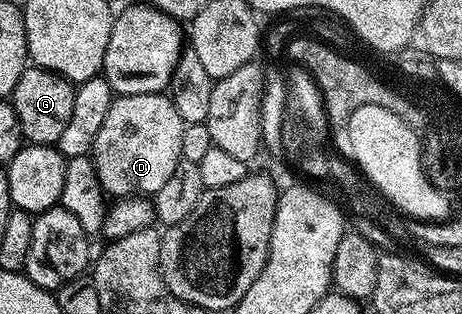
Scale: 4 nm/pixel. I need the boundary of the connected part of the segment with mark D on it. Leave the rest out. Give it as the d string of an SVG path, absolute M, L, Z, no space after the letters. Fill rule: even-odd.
M170 94L120 95L112 98L109 113L91 146L90 158L95 165L119 165L115 171L105 171L104 192L111 197L141 195L154 197L157 189L169 181L177 169L181 153L181 133L185 124L175 108Z

